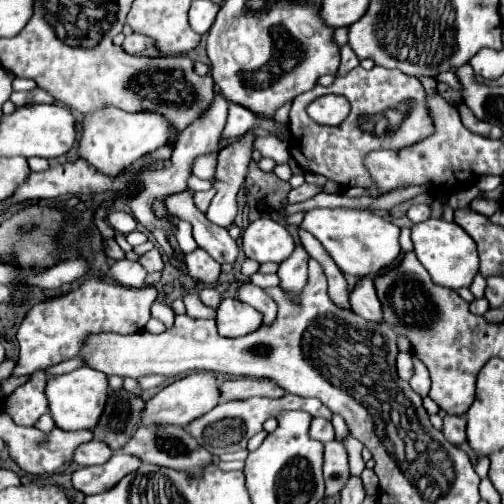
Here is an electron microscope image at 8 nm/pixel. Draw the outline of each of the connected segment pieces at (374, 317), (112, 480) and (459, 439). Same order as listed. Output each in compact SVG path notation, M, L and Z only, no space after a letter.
M362 278L354 290L350 292L350 304L352 310L362 316L368 322L384 322L382 316L382 304L376 296L376 288L374 288L374 280L372 278Z
M114 452L112 460L100 466L86 466L74 472L72 484L76 490L84 494L96 494L104 492L108 488L114 488L118 480L122 480L126 474L134 472L142 462L134 456L126 456L122 452Z
M444 416L444 426L442 426L442 434L450 444L460 446L466 440L466 420L460 416Z

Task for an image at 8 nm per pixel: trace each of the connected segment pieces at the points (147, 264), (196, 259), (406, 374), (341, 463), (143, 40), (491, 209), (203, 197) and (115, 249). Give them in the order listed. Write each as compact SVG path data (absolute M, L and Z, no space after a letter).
M152 248L150 252L142 254L142 256L138 258L138 262L146 268L146 272L158 272L158 270L164 268L164 262L162 262L162 256L160 256L158 248Z
M196 248L194 252L184 256L184 262L188 266L188 274L200 282L216 282L220 274L220 264L208 256L202 248Z
M400 352L398 358L396 358L396 370L398 370L398 376L402 380L410 380L412 374L414 374L414 366L412 366L412 356L410 352Z
M338 440L324 444L324 482L326 482L326 496L334 496L342 490L344 482L348 480L348 456L344 446Z
M130 32L122 44L122 48L128 52L128 54L140 54L142 50L146 48L154 48L154 40L150 36L144 36L144 34L138 34L138 32Z
M476 198L471 202L470 207L476 212L490 217L499 209L499 204L487 198Z
M208 190L208 192L196 192L194 196L194 204L200 208L200 212L206 212L208 210L208 204L212 202L216 190Z
M114 238L104 240L104 252L106 252L112 260L122 260L122 258L124 258L124 250L116 244L116 240L114 240Z

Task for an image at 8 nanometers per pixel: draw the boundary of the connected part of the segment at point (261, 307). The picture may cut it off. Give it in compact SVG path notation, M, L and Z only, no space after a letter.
M246 284L240 288L238 294L240 294L238 296L240 302L256 308L264 316L264 324L272 324L272 320L276 318L276 304L262 288L258 288L254 284Z

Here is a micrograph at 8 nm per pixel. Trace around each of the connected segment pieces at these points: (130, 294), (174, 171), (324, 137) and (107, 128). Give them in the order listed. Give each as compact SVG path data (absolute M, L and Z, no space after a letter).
M106 274L86 278L76 290L60 294L56 298L48 298L36 306L32 306L20 328L18 328L18 344L20 356L14 368L14 376L32 374L36 370L46 370L62 360L74 358L80 350L80 342L88 334L98 332L118 332L118 334L134 334L144 330L150 320L150 306L156 300L158 290L154 284L144 288L128 288L116 284Z
M216 96L214 104L188 130L184 130L178 136L174 154L170 158L170 162L172 162L170 168L162 168L162 170L146 168L142 172L142 178L144 178L142 192L134 200L130 200L130 208L132 208L132 214L142 222L142 226L146 226L146 230L152 232L152 230L160 228L160 230L164 230L164 234L168 234L168 228L164 228L164 220L156 220L156 216L152 216L152 204L156 200L164 202L164 200L168 200L168 196L174 196L176 192L190 190L188 188L188 178L192 176L192 164L194 164L196 156L204 156L206 152L218 152L220 144L224 144L222 130L224 130L224 124L226 124L226 116L228 116L228 102L222 96Z
M362 66L354 68L352 72L348 72L346 76L336 76L334 84L340 84L340 94L348 98L352 110L348 114L348 118L340 124L340 126L320 126L316 124L314 120L310 120L304 112L308 100L312 100L316 94L328 94L328 92L338 92L336 86L316 86L300 96L294 98L292 102L292 108L290 108L290 154L292 158L298 162L298 166L304 170L304 172L312 172L312 174L320 174L320 176L326 176L330 180L334 180L336 184L340 184L342 188L350 188L350 186L362 186L362 188L368 188L372 190L372 180L366 172L366 168L362 166L362 158L372 152L372 150L400 150L400 148L406 148L406 146L412 146L414 142L426 138L432 134L432 118L426 110L426 104L424 104L424 88L422 88L422 82L414 76L408 76L400 70L388 70L388 68L380 68L380 66L374 66L372 70L364 70Z
M104 106L90 114L84 114L82 120L82 136L78 142L78 158L88 162L90 166L104 172L104 176L118 176L126 168L130 168L138 158L166 144L172 136L172 128L168 122L152 112L130 114L112 106Z

